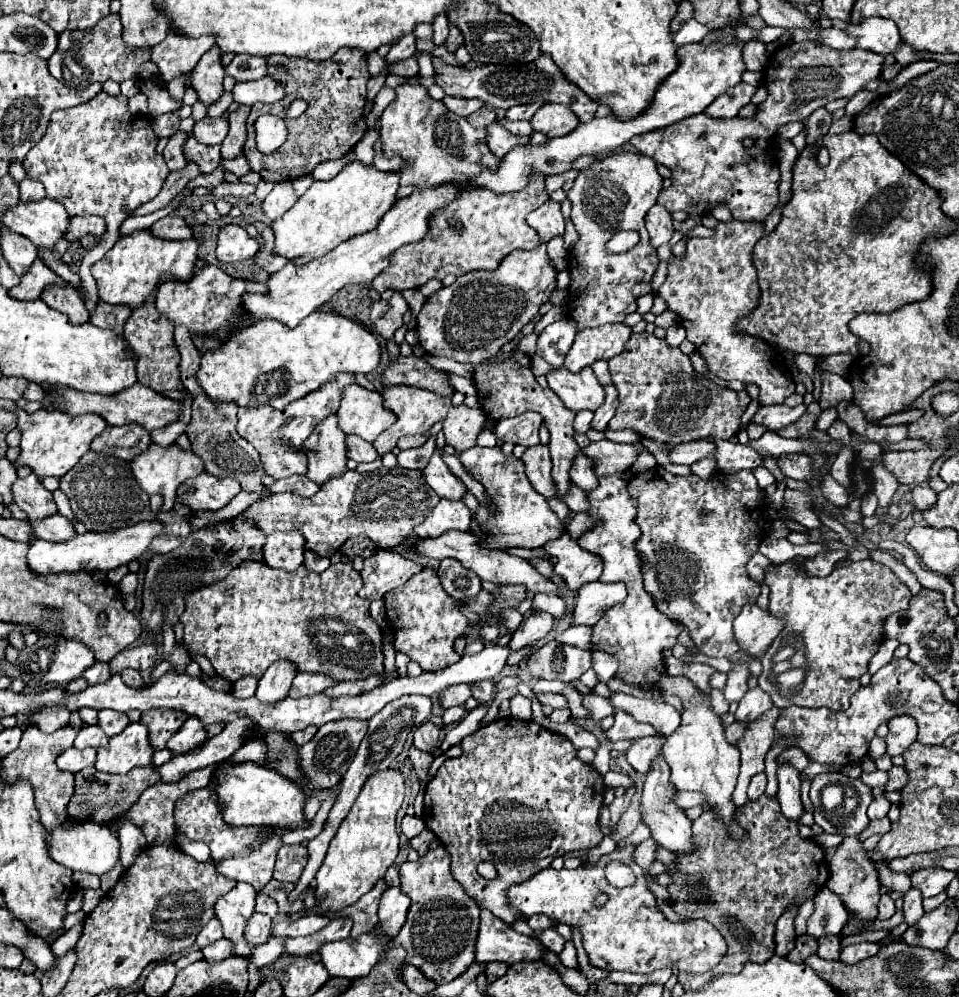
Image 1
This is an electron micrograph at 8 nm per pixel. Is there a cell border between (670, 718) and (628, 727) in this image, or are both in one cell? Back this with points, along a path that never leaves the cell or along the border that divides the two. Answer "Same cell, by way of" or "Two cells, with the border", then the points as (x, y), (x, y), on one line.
Two cells, with the border (616, 709), (630, 714), (637, 722), (651, 724), (657, 732), (664, 734), (664, 737)

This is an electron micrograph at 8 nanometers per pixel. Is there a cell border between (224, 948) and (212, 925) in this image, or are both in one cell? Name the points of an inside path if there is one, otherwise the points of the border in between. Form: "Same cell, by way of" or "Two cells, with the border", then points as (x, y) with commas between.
Two cells, with the border (201, 949), (210, 946), (211, 944), (213, 944), (213, 942), (216, 942), (217, 940), (220, 940), (224, 937)

